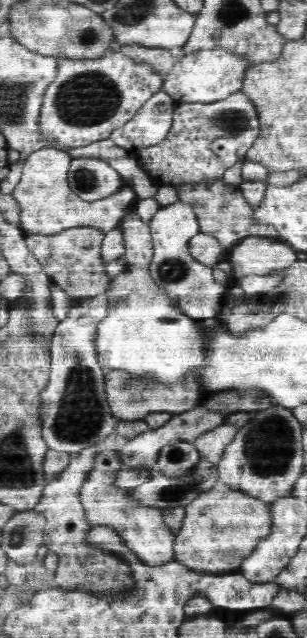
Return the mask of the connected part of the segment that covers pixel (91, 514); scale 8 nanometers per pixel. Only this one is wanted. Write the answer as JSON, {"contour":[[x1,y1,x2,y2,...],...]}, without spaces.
{"contour":[[100,449,93,456,93,465,82,481,79,497,85,515,85,526,91,529,103,528,115,532,121,544,137,557,141,564,149,567,166,565,173,561,174,533,163,522,163,515,157,508,144,505,130,505,121,490,112,483,119,469,123,469,113,450]]}

